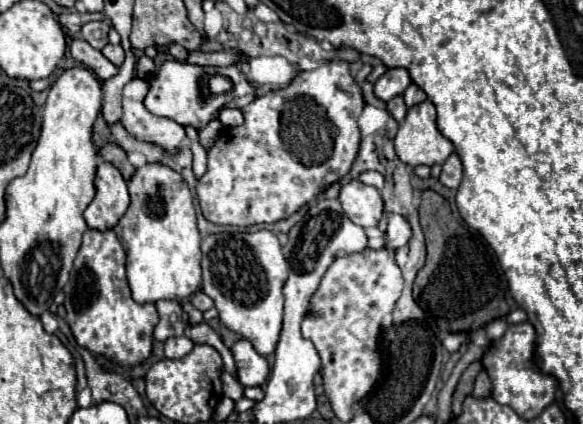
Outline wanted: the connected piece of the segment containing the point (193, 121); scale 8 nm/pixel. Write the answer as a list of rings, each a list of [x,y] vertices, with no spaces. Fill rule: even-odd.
[[[170,60],[164,62],[160,72],[156,72],[150,78],[150,92],[144,100],[144,106],[148,108],[148,112],[156,114],[156,116],[164,116],[170,118],[182,126],[190,124],[194,128],[204,126],[208,120],[212,120],[216,116],[216,112],[226,106],[234,96],[246,96],[254,92],[254,86],[250,86],[248,78],[236,68],[236,66],[228,66],[228,68],[212,68],[212,66],[194,66],[194,64],[186,64],[186,62],[178,62],[178,60]],[[206,76],[226,76],[232,80],[232,90],[228,94],[208,94],[206,96]]]

